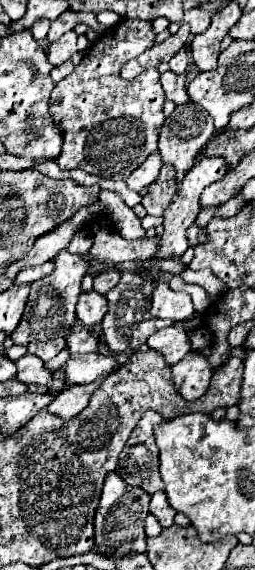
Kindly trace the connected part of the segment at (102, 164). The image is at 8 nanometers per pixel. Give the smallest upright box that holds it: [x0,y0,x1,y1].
[50,20,166,180]

